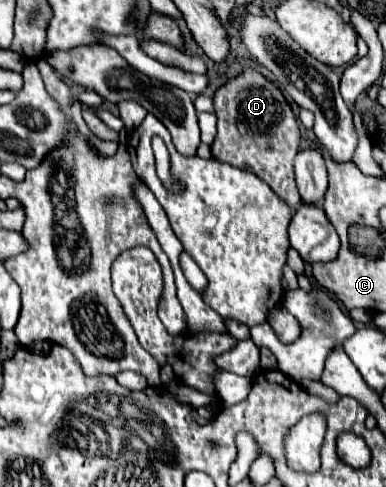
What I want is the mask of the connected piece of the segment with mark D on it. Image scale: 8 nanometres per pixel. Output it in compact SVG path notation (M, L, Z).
M249 67L217 89L213 105L217 115L217 137L211 145L213 157L255 173L277 193L281 201L295 209L295 205L301 203L301 197L295 185L294 159L303 137L299 121L283 91L257 69Z

